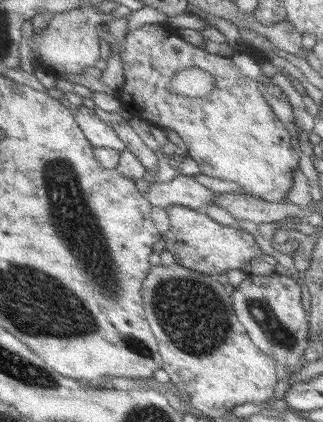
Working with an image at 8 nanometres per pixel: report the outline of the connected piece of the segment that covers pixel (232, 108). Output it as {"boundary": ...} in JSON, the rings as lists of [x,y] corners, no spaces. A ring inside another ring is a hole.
{"boundary":[[[153,23],[126,32],[125,49],[121,52],[126,83],[117,92],[124,108],[159,128],[174,130],[184,141],[188,154],[198,164],[202,174],[235,182],[246,191],[245,194],[267,202],[284,201],[293,184],[294,170],[299,166],[299,154],[291,144],[291,134],[261,94],[259,84],[241,74],[239,66],[231,58],[195,47],[183,40],[177,31],[171,24]],[[191,68],[203,69],[213,76],[214,87],[209,96],[191,98],[170,89],[175,73]]]}

